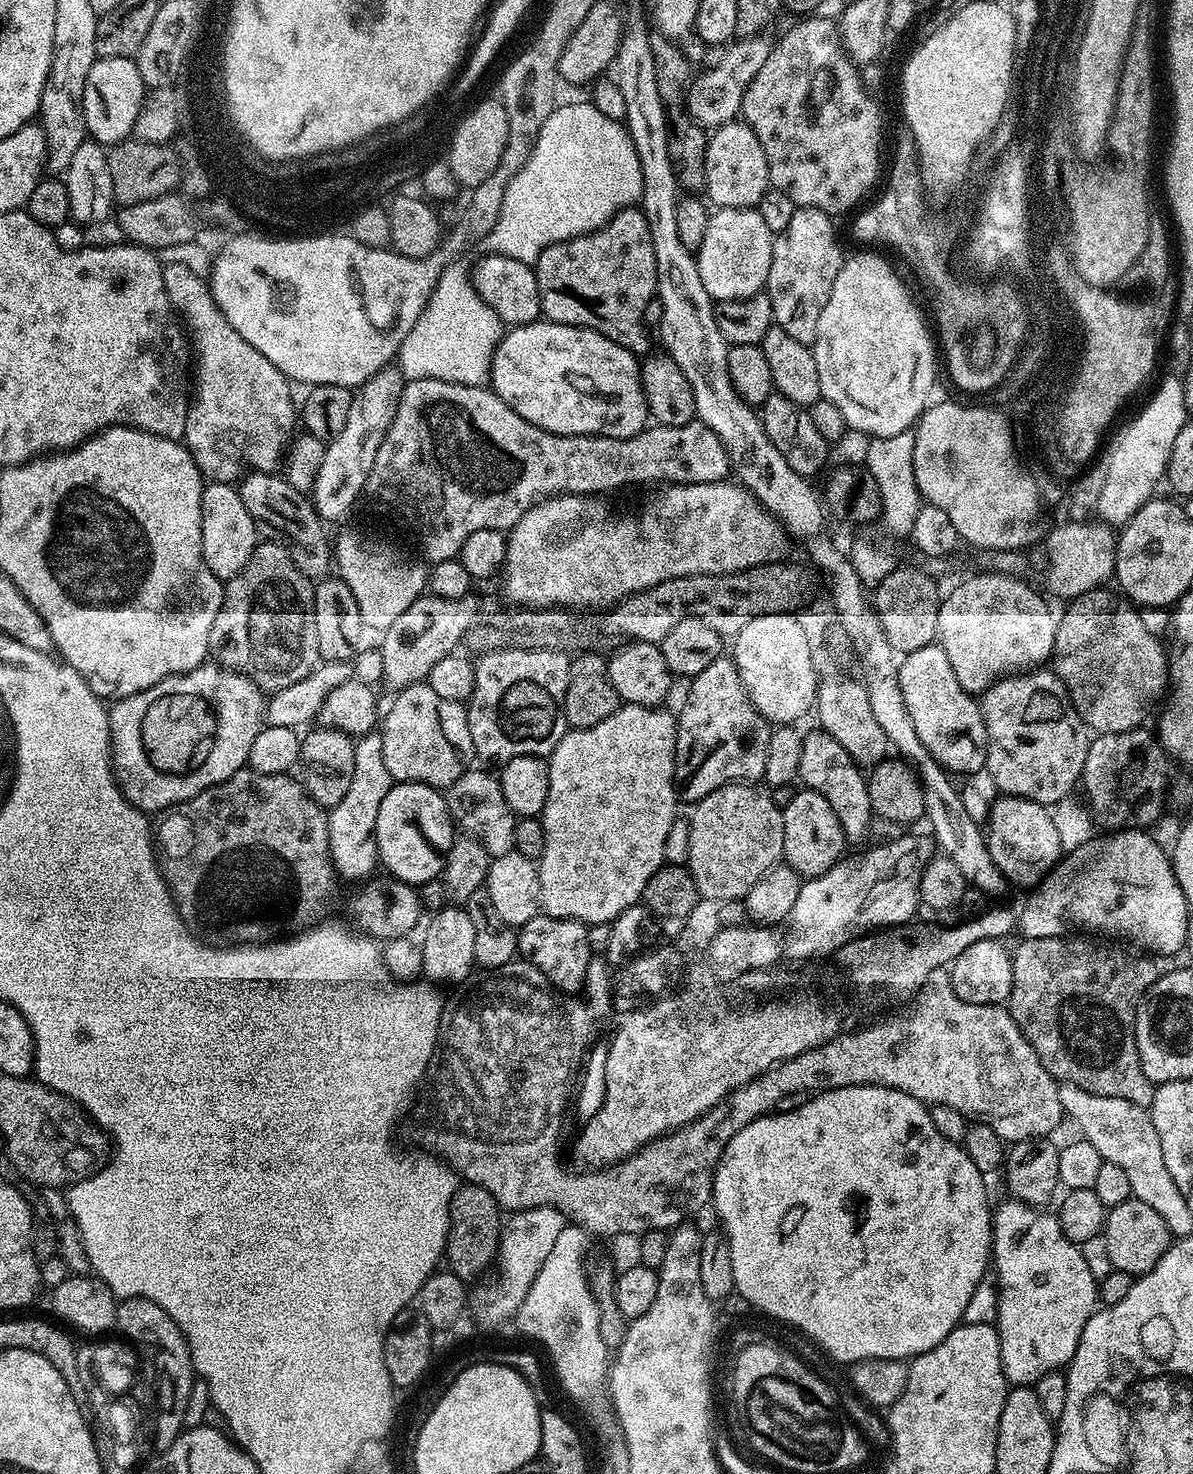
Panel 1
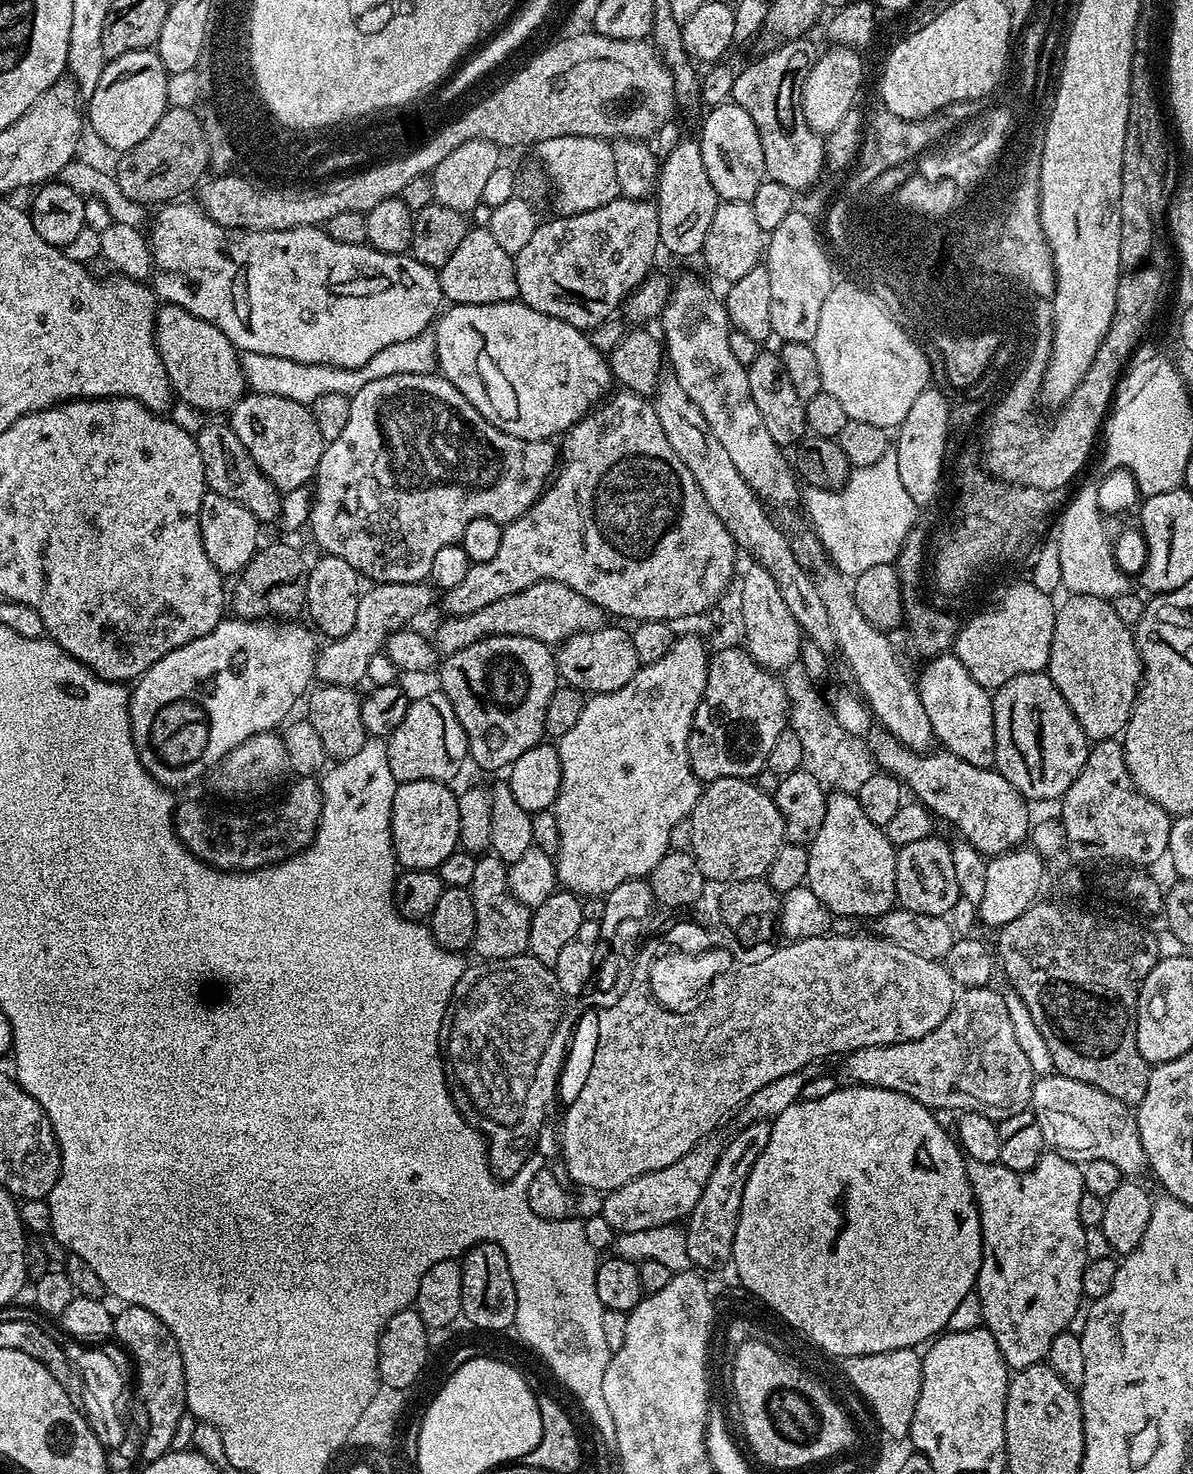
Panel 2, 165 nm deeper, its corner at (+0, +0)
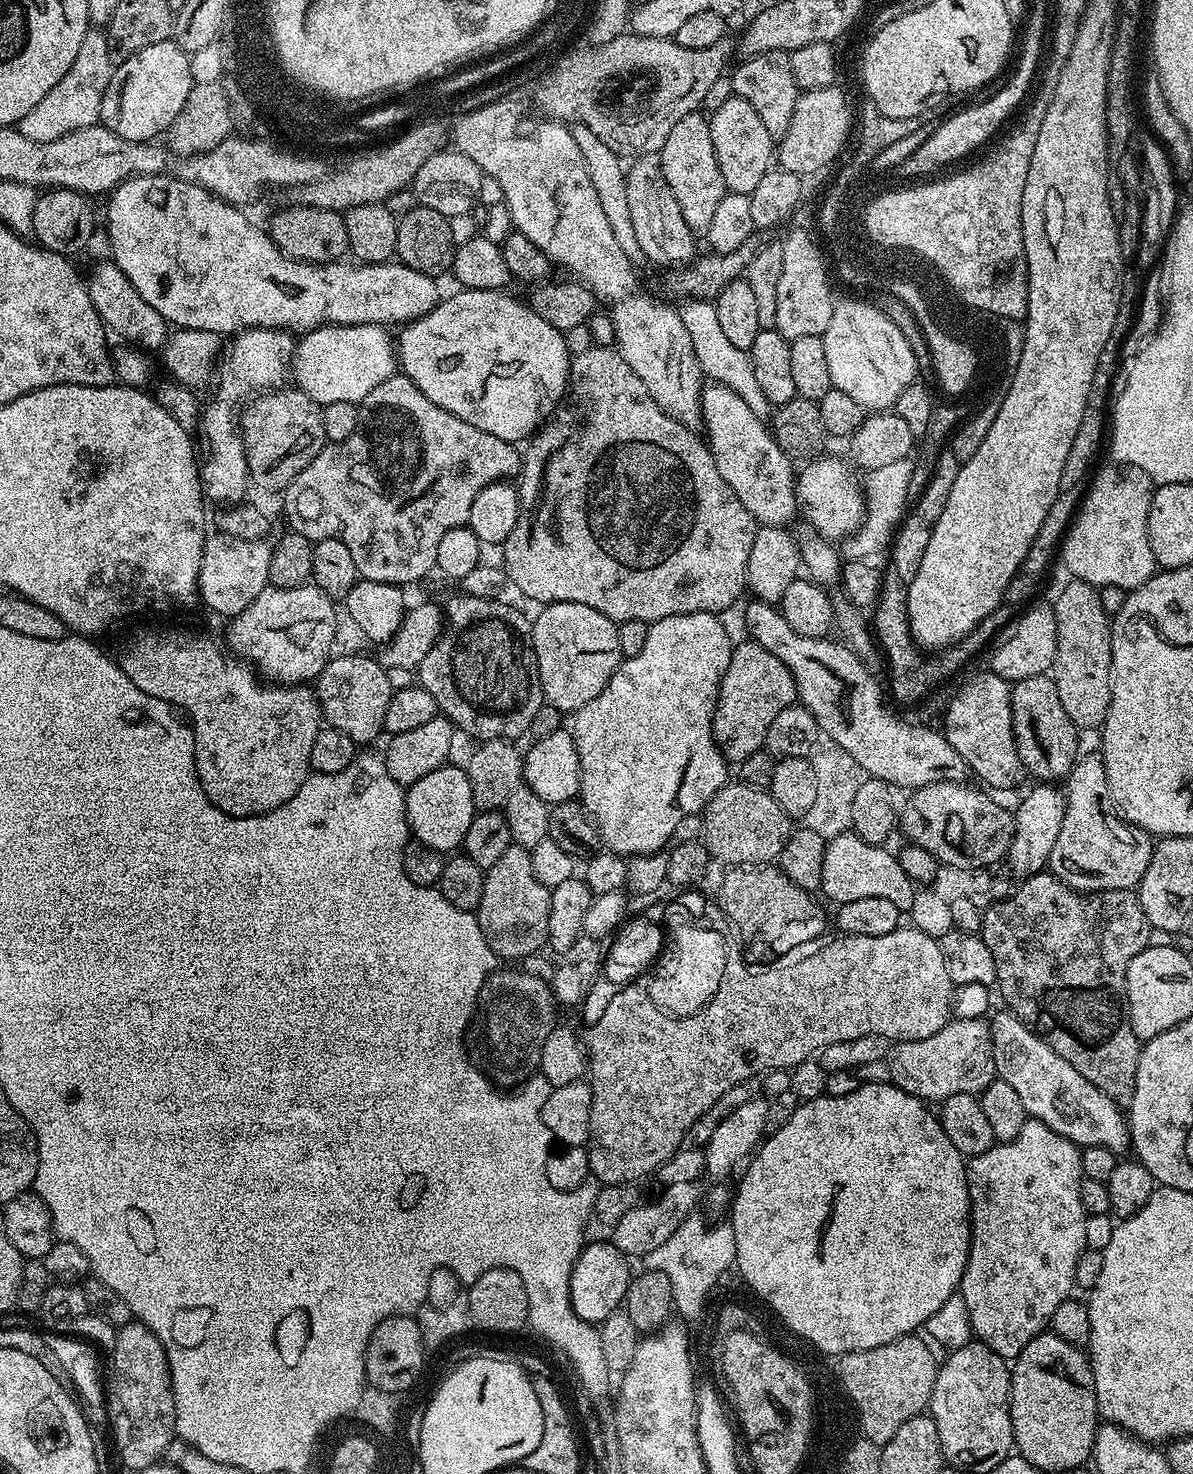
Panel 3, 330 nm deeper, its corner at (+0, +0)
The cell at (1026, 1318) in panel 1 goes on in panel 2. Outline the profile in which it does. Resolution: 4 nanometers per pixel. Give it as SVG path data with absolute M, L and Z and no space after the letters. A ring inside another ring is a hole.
M1053 1150L1045 1151L1040 1161L1028 1172L1011 1172L1005 1164L987 1164L986 1162L971 1162L968 1170L968 1181L972 1187L972 1193L976 1199L976 1209L980 1211L980 1233L982 1234L982 1262L978 1270L978 1278L974 1293L981 1300L981 1318L983 1327L998 1342L998 1350L1002 1354L1005 1364L1009 1369L1019 1370L1026 1366L1034 1366L1041 1363L1047 1357L1050 1344L1055 1336L1069 1327L1071 1320L1075 1318L1076 1311L1080 1308L1080 1300L1085 1299L1082 1288L1082 1276L1089 1258L1086 1254L1085 1226L1078 1218L1078 1202L1084 1197L1084 1174L1079 1163L1067 1160Z

